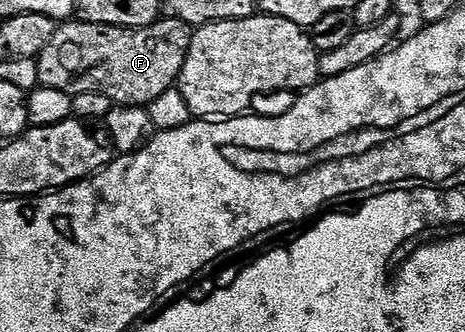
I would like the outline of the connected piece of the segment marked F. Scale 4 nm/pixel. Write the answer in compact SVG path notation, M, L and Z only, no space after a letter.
M161 18L145 28L111 28L101 24L72 23L61 23L50 38L46 50L42 50L42 54L36 57L39 87L62 90L71 97L83 92L97 92L110 98L113 105L146 106L154 102L158 94L166 94L166 90L173 88L180 79L180 71L188 57L194 35L193 29L186 22L171 18Z

